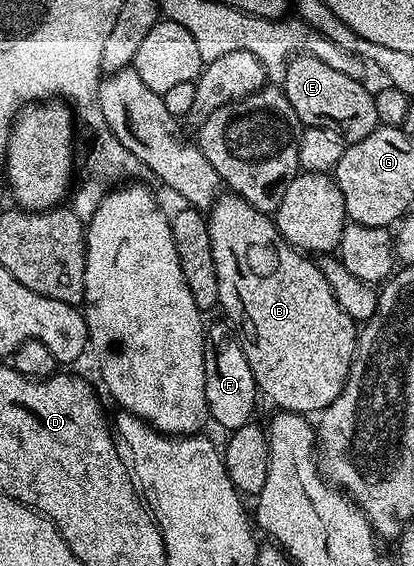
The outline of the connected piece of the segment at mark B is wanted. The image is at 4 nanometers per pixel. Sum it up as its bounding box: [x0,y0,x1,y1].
[206,194,357,414]

